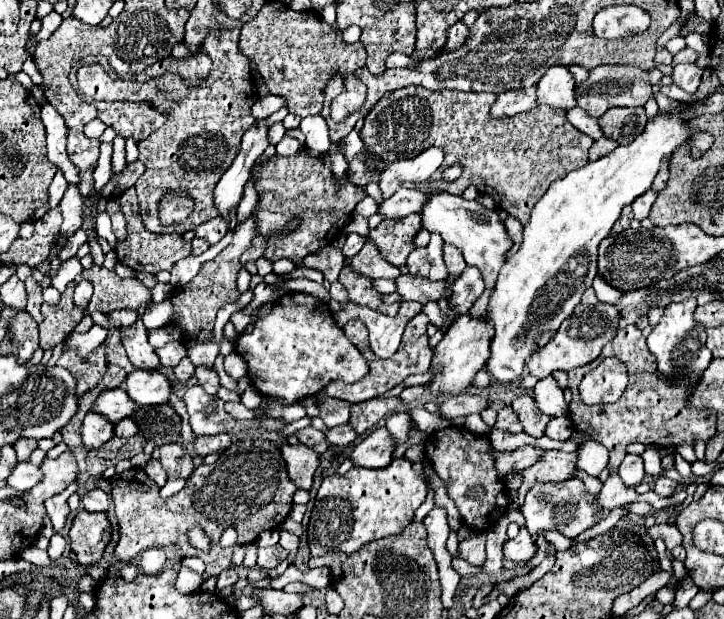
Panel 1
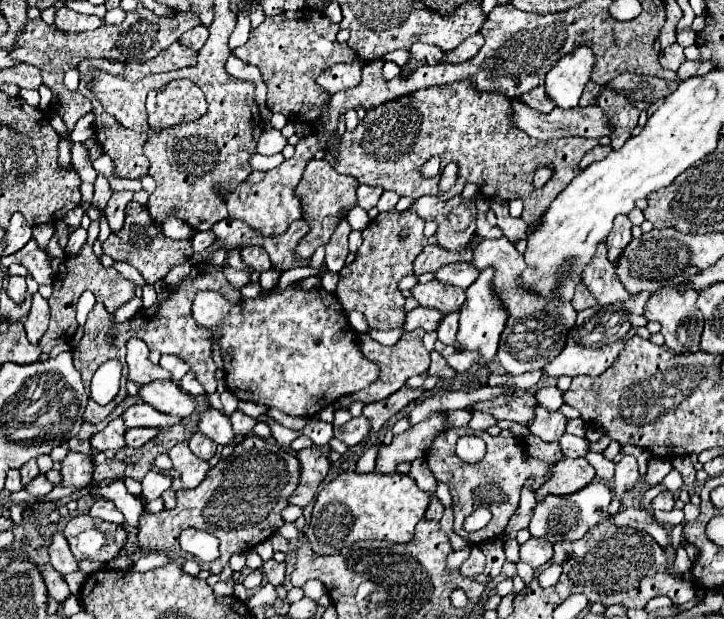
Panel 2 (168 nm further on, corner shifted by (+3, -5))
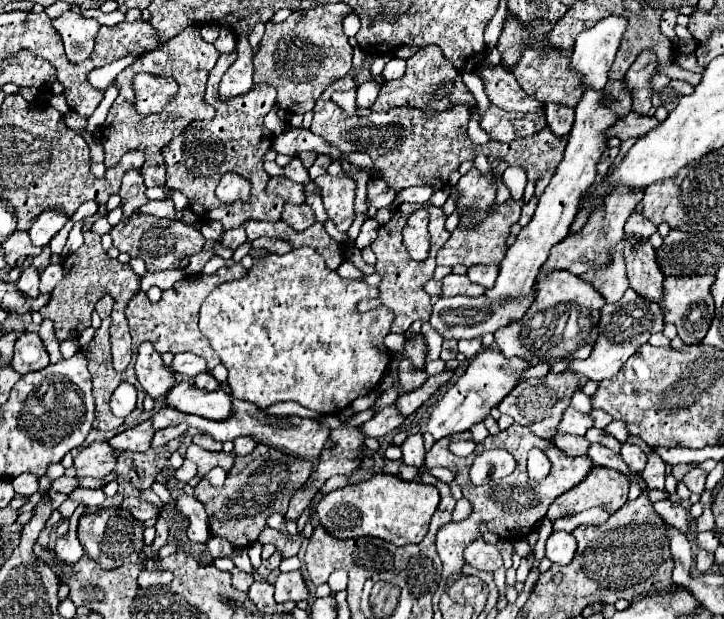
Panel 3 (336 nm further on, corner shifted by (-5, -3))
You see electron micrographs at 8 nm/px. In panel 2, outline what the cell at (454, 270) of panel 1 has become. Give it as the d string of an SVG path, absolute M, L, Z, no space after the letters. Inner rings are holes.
M460 195L448 201L440 201L438 197L420 197L412 203L410 211L424 221L434 221L438 225L436 243L452 253L460 253L476 231L476 205Z

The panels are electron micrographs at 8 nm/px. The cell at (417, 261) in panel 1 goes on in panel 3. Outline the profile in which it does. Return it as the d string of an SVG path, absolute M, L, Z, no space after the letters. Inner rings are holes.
M508 199L506 203L494 207L494 211L490 211L490 215L484 221L480 221L478 225L474 225L472 229L456 227L452 231L452 237L444 243L444 247L436 255L438 265L454 267L454 265L462 263L466 267L472 267L472 265L494 265L494 263L500 263L504 253L506 253L506 249L508 249L506 247L506 239L510 235L510 227L518 221L522 205L524 205L524 199L520 199L520 201Z

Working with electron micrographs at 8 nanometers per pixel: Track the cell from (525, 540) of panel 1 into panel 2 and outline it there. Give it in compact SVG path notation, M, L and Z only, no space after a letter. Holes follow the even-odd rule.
M528 539L520 545L520 561L530 563L534 569L544 565L552 557L552 545L546 539Z

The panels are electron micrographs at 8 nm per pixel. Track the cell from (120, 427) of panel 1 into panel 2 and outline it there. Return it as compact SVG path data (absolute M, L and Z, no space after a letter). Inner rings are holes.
M126 429L126 435L124 435L126 447L136 449L136 447L144 445L148 439L152 439L156 433L158 433L158 429Z

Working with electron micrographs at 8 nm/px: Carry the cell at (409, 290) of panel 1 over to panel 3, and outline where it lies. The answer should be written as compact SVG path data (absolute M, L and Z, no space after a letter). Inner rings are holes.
M446 275L442 279L442 289L444 289L444 297L454 297L454 295L468 295L468 297L478 297L484 295L486 289L482 285L472 283L466 275Z

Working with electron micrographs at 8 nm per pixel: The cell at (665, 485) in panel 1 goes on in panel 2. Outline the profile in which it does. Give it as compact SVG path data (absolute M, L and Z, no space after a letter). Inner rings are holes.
M662 491L662 493L652 501L652 509L670 511L672 507L674 507L674 495L672 495L672 491Z

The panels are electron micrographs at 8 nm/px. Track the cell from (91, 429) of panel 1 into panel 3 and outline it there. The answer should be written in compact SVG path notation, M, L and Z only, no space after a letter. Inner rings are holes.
M144 421L124 433L114 435L108 443L112 445L114 451L148 451L152 437L154 437L152 421Z

